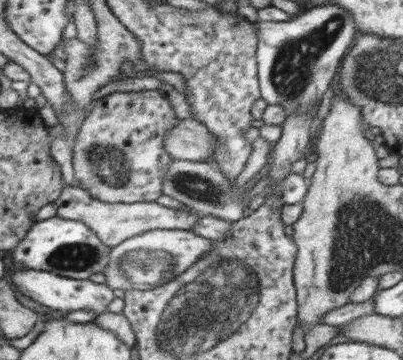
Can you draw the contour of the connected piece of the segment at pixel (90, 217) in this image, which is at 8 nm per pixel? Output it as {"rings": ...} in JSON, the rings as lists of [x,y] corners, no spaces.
{"rings":[[[63,185],[62,193],[55,199],[53,204],[56,206],[54,216],[60,219],[76,220],[87,224],[89,228],[99,239],[109,248],[118,245],[125,239],[140,235],[146,231],[156,229],[163,230],[190,230],[196,222],[199,221],[200,215],[190,214],[186,211],[175,210],[164,207],[155,201],[134,202],[134,203],[104,203],[89,192],[78,186]]]}

